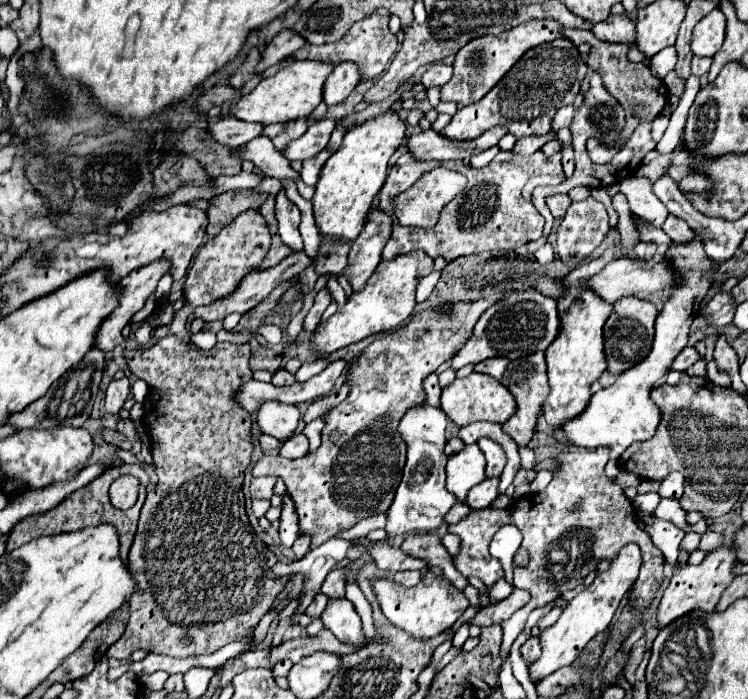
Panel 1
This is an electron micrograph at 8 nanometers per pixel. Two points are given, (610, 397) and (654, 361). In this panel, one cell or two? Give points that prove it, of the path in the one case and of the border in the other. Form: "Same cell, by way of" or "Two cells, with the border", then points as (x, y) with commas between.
Same cell, by way of (632, 385)

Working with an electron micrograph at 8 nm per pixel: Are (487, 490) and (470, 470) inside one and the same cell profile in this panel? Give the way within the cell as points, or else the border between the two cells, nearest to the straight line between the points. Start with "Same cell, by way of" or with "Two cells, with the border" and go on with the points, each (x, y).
Two cells, with the border (465, 503), (467, 494), (477, 484), (480, 484), (481, 482), (483, 482), (483, 480), (486, 479)

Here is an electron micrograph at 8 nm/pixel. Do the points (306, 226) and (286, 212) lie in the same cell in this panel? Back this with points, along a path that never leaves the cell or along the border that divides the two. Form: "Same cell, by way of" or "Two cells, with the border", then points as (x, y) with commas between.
Two cells, with the border (281, 188), (285, 191), (285, 196), (300, 210), (299, 232), (303, 239), (304, 251)

